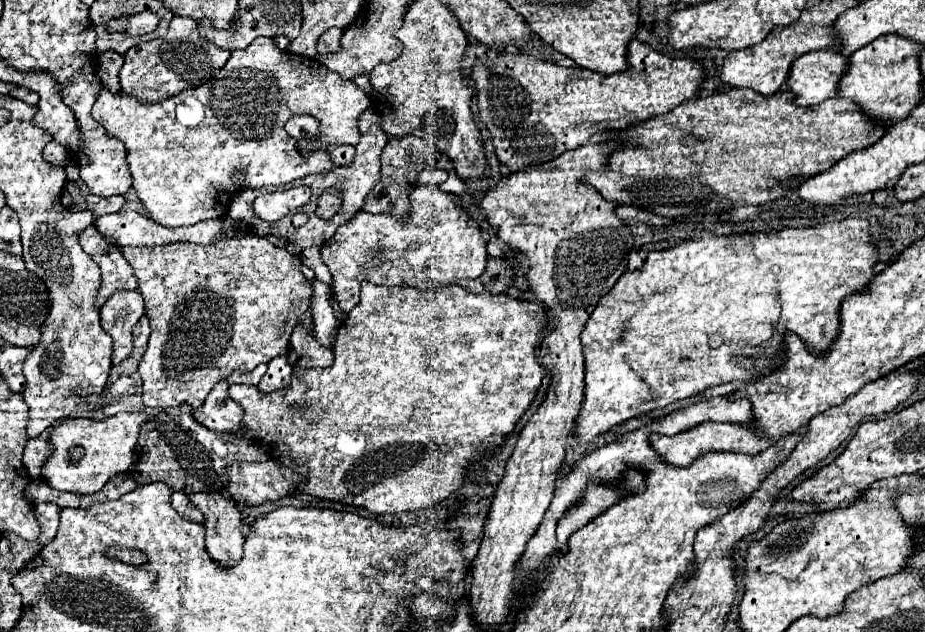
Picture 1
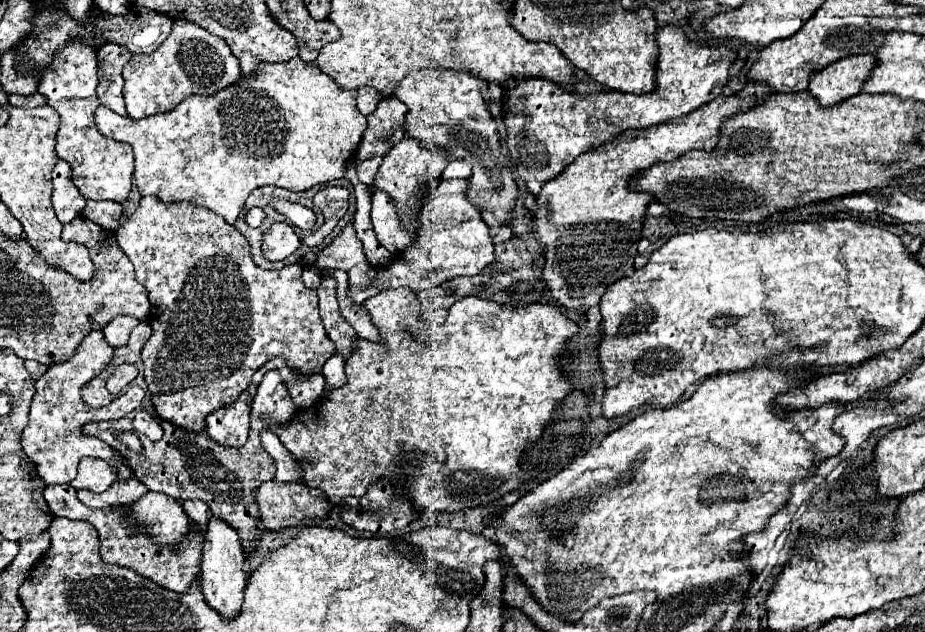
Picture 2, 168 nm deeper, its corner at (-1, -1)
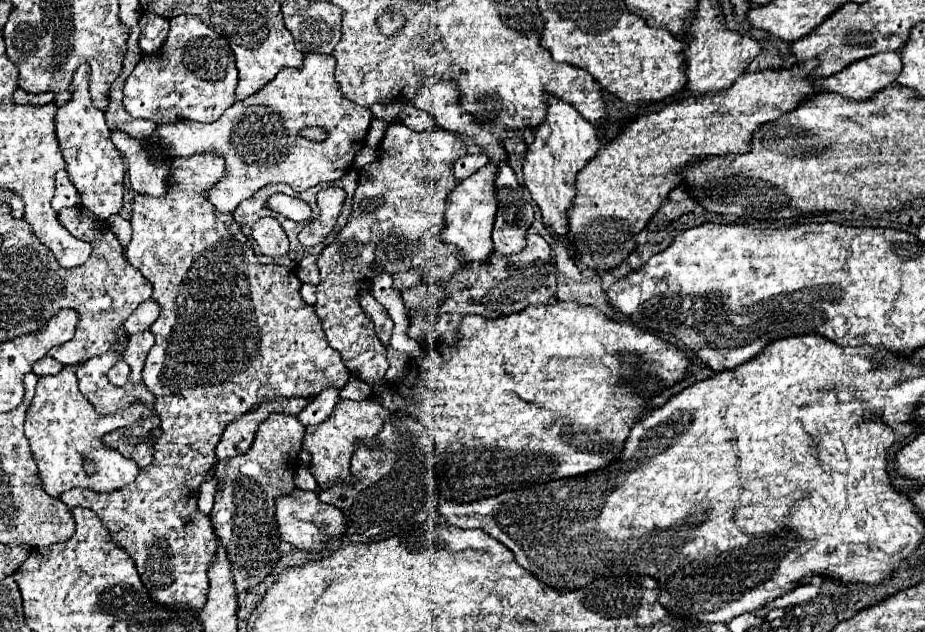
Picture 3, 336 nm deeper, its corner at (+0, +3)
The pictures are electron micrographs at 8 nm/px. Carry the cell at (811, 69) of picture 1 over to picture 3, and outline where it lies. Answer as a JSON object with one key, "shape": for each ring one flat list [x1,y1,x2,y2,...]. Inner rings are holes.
{"shape":[[900,50,880,52,850,64,848,68,844,68,834,76,824,78,822,86,824,90,838,92,844,98,868,100,896,82,896,74,900,74,900,66,902,66]]}

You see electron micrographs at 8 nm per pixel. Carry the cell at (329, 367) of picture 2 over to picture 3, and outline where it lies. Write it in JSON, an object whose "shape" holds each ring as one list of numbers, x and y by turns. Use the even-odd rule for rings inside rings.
{"shape":[[326,388,320,396,312,398,310,404,298,414,300,422,302,422,304,426,324,422,324,418,328,418,328,416,332,414,332,410,334,410,334,406,336,406,336,402,338,402,338,394,340,394,340,392,334,390,334,388]]}

